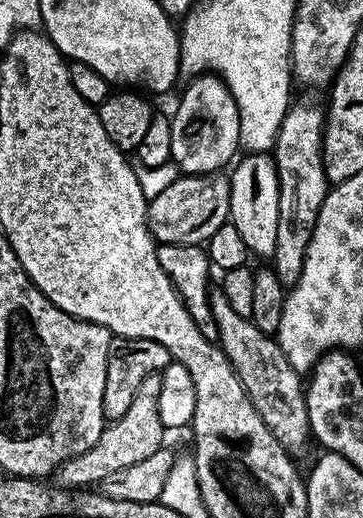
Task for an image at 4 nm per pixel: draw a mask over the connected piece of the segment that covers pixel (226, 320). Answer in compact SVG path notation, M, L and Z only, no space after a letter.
M220 290L209 293L209 305L211 314L215 318L217 327L216 343L223 350L223 354L231 362L243 390L251 398L259 418L275 434L279 446L283 446L286 452L298 454L311 444L309 430L309 411L305 405L306 385L303 383L302 373L297 372L287 362L287 354L277 345L276 339L252 324L247 316L241 316L227 302L227 294Z

